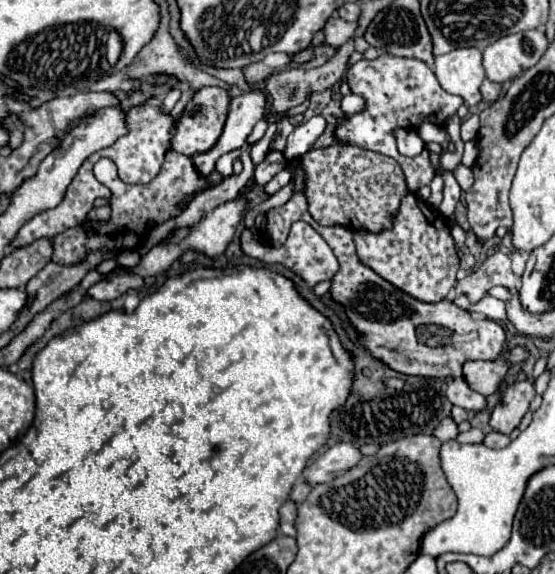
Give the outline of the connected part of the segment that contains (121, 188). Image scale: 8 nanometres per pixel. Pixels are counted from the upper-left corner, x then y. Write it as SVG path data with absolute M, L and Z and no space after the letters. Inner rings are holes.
M169 149L169 153L165 155L165 163L163 163L159 175L147 185L123 183L117 177L117 167L111 159L99 159L95 163L93 171L95 171L97 181L101 181L113 193L113 197L111 197L113 213L107 221L87 221L83 225L67 229L65 233L55 235L53 237L53 257L51 257L53 263L59 263L59 265L83 263L87 259L87 253L95 251L95 249L107 249L113 253L125 251L125 249L137 249L143 235L151 227L155 227L155 225L159 225L171 217L177 217L183 211L181 201L187 195L197 195L205 189L211 189L211 183L207 181L207 177L203 177L195 169L193 159L187 155L181 155L173 149Z

